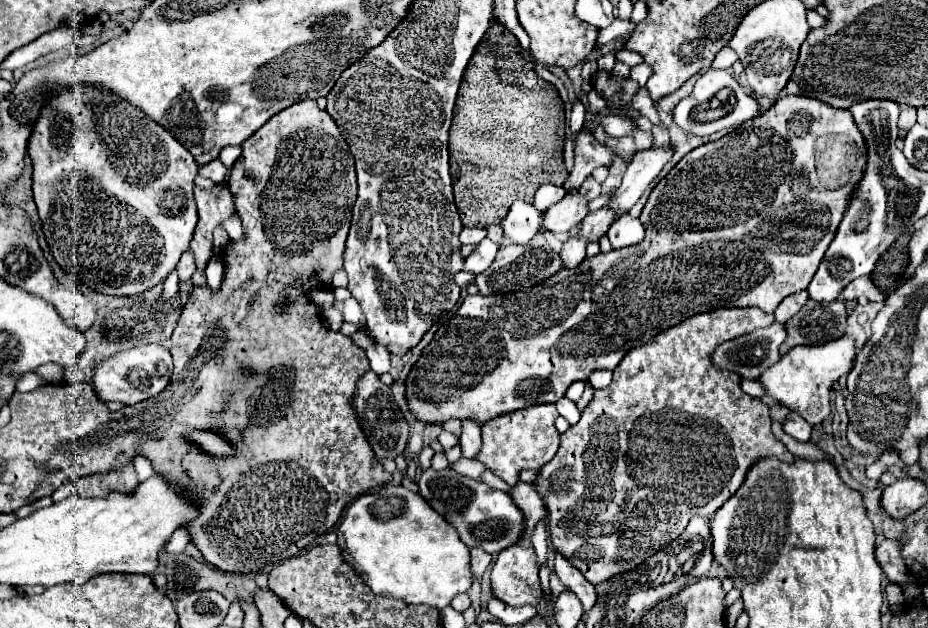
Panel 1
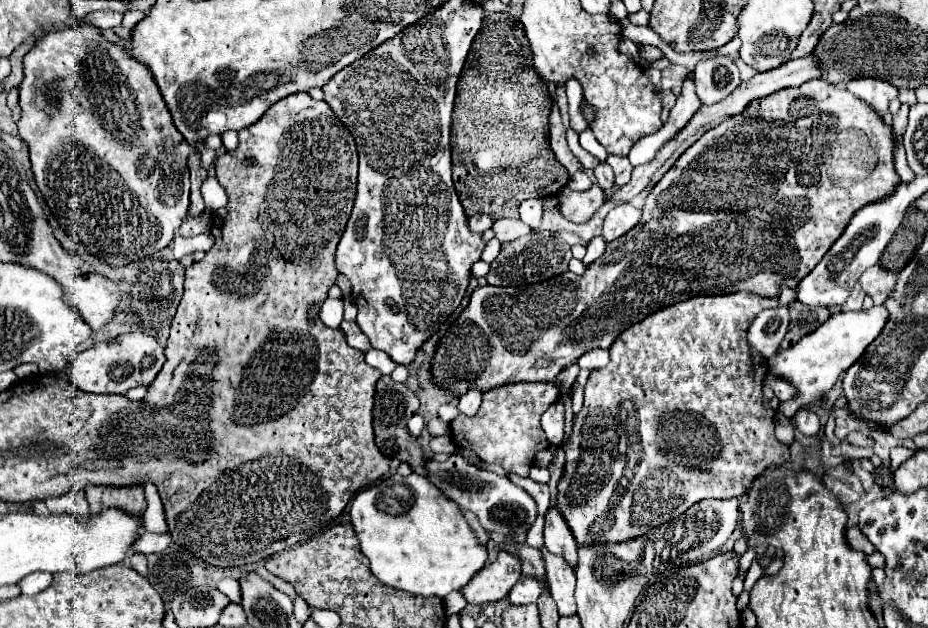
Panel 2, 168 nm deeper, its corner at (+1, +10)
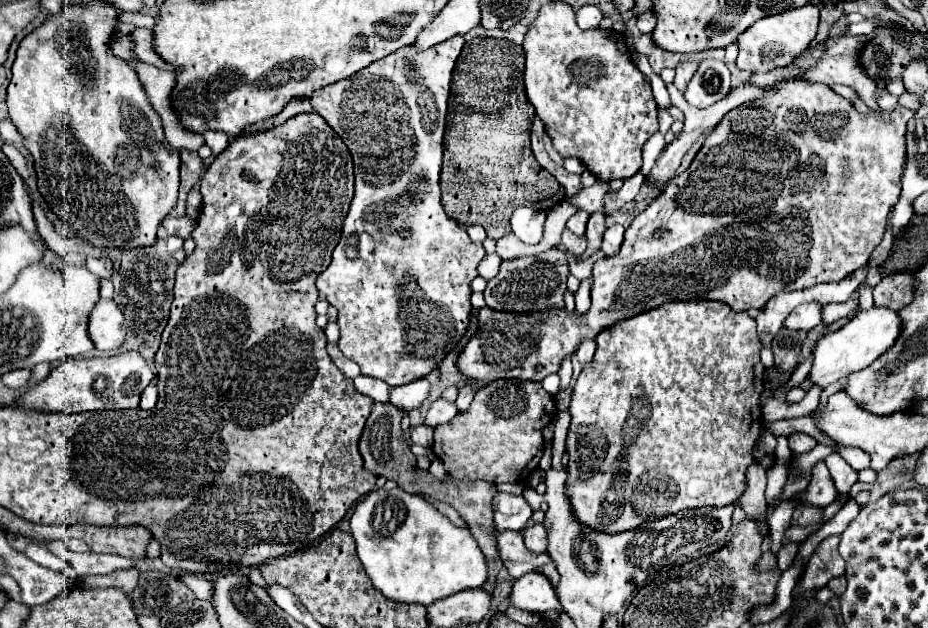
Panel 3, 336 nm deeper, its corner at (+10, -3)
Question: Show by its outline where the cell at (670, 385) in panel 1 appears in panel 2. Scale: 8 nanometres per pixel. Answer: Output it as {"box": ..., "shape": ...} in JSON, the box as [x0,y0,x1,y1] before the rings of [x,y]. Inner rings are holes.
{"box":[557,292,791,546],"shape":[[[735,292],[735,294],[723,294],[723,296],[699,296],[691,298],[687,302],[679,302],[675,306],[667,306],[659,310],[657,314],[651,314],[647,320],[627,328],[623,334],[619,334],[619,340],[613,342],[609,348],[611,352],[611,362],[601,368],[593,370],[587,384],[585,384],[585,404],[579,414],[573,416],[573,432],[569,440],[561,446],[565,452],[565,464],[563,464],[563,476],[557,484],[557,510],[563,512],[563,518],[567,526],[571,528],[577,546],[591,546],[595,542],[599,544],[611,544],[611,542],[629,542],[631,538],[639,538],[647,534],[647,530],[661,526],[663,522],[669,522],[671,518],[681,516],[689,506],[693,506],[699,500],[705,498],[739,498],[743,496],[753,478],[759,476],[767,466],[775,464],[781,466],[789,460],[791,450],[789,444],[783,444],[775,438],[775,426],[773,418],[775,412],[771,410],[769,402],[763,398],[763,378],[767,374],[767,368],[763,364],[763,358],[759,352],[751,350],[745,342],[745,332],[751,324],[751,320],[765,308],[773,308],[777,302],[769,298],[759,298],[757,294],[747,294],[747,292]],[[637,468],[659,468],[659,474],[651,476],[637,476]]]}

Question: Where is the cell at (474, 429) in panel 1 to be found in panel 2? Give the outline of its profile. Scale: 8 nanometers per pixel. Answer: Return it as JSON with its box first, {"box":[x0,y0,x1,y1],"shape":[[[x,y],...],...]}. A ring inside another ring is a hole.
{"box":[459,390,481,416],"shape":[[[469,390],[467,394],[463,394],[459,398],[459,412],[467,414],[467,416],[475,416],[479,412],[479,404],[481,404],[481,392],[479,390]]]}

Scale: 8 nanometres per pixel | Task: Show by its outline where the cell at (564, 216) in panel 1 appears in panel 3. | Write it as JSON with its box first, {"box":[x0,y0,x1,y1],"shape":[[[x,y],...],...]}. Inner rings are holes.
{"box":[566,211,590,237],"shape":[[[576,211],[576,213],[568,219],[566,227],[568,227],[572,233],[576,233],[576,235],[582,237],[584,231],[586,231],[586,221],[588,221],[588,217],[590,217],[588,211]]]}

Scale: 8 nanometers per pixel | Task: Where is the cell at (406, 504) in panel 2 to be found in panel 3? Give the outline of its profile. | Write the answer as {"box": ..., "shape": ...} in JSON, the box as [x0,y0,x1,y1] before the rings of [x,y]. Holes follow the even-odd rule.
{"box":[350,487,488,605],"shape":[[[400,487],[368,493],[350,517],[358,557],[374,587],[392,601],[430,605],[466,589],[480,589],[488,579],[488,559],[466,527],[454,527],[428,501]]]}

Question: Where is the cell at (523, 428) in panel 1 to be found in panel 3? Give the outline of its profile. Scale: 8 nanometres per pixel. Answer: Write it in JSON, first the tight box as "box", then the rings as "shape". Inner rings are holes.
{"box":[432,379,556,483],"shape":[[[496,379],[478,389],[470,411],[458,413],[450,423],[434,429],[432,451],[446,469],[444,483],[454,481],[488,481],[488,483],[518,483],[530,471],[538,469],[544,451],[542,429],[554,419],[556,403],[540,383],[524,379]]]}

